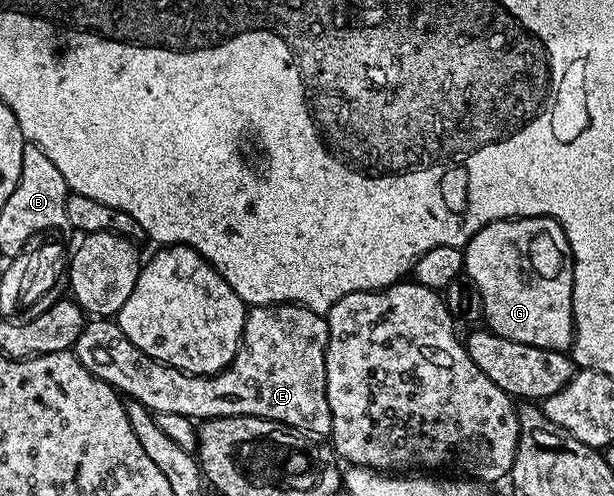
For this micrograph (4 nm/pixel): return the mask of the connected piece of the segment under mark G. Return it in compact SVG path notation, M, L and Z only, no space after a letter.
M552 218L485 222L464 251L464 274L482 292L483 321L498 336L567 351L576 332L572 315L574 268L566 232Z

